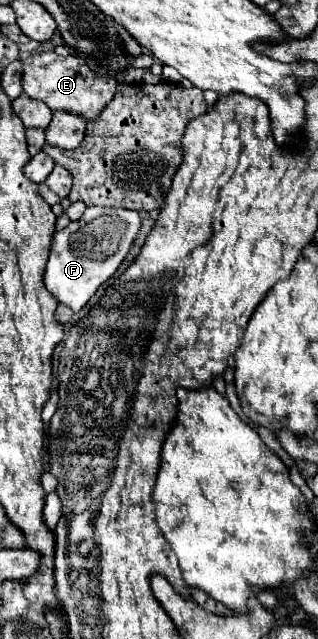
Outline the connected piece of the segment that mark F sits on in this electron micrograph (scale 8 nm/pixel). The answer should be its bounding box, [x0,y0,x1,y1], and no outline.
[44,207,140,313]

